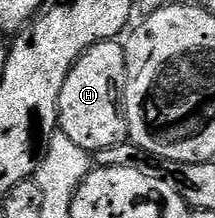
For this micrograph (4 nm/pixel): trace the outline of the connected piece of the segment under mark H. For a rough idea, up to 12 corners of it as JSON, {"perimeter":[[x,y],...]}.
{"perimeter":[[124,44],[92,45],[63,83],[60,132],[90,155],[129,141]]}

